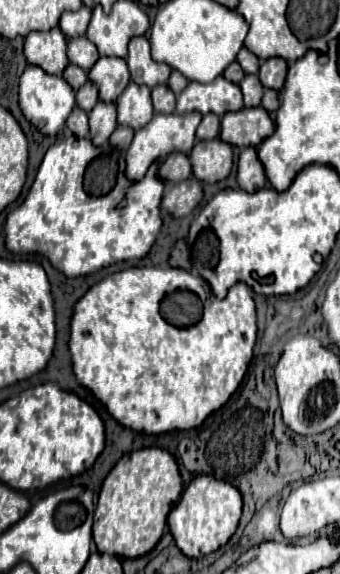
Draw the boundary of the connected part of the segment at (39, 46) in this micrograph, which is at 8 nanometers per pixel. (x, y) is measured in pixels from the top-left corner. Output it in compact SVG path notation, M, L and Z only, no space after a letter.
M60 28L28 34L24 42L24 56L30 64L40 66L46 74L62 74L62 70L68 66L64 34Z

